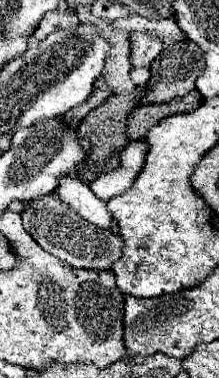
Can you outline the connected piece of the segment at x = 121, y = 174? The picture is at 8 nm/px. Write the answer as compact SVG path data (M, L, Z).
M147 139L129 141L127 147L121 151L119 167L103 173L99 179L95 179L91 183L93 193L103 201L109 201L111 197L125 193L133 185L133 181L137 179L137 175L141 173L143 165L145 165L147 147L149 147Z

